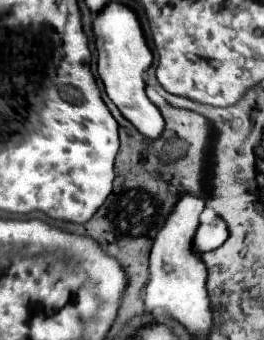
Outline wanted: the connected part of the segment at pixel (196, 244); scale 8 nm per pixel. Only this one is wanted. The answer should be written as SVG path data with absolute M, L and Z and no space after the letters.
M215 218L211 224L201 224L193 238L193 252L203 254L213 248L219 248L227 240L227 228L221 218Z

